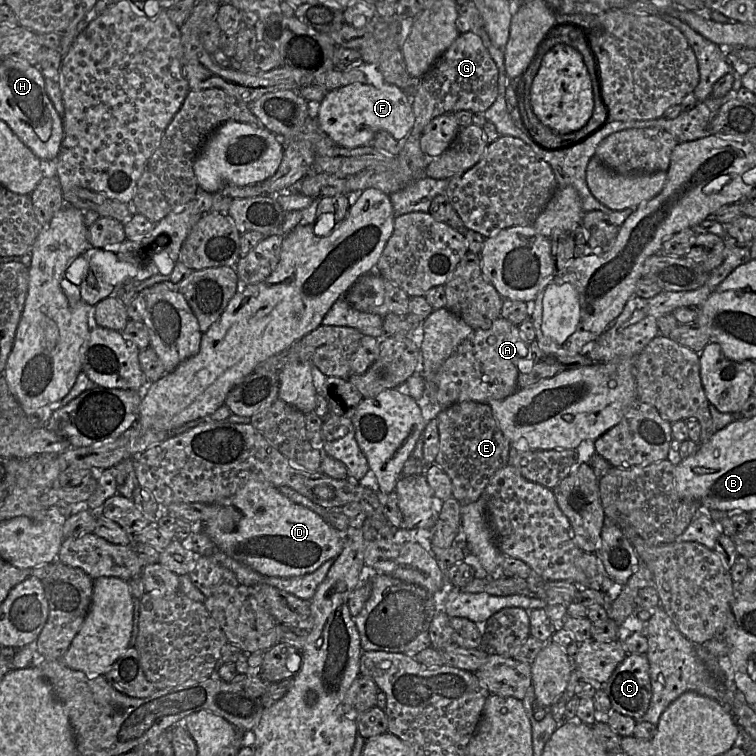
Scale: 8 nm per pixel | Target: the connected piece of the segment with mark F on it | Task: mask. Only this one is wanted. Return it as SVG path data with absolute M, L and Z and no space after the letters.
M354 83L330 90L315 107L315 118L322 131L338 146L344 148L372 146L375 134L384 130L399 142L399 152L414 122L412 99L398 86L388 83L380 88L366 83Z

